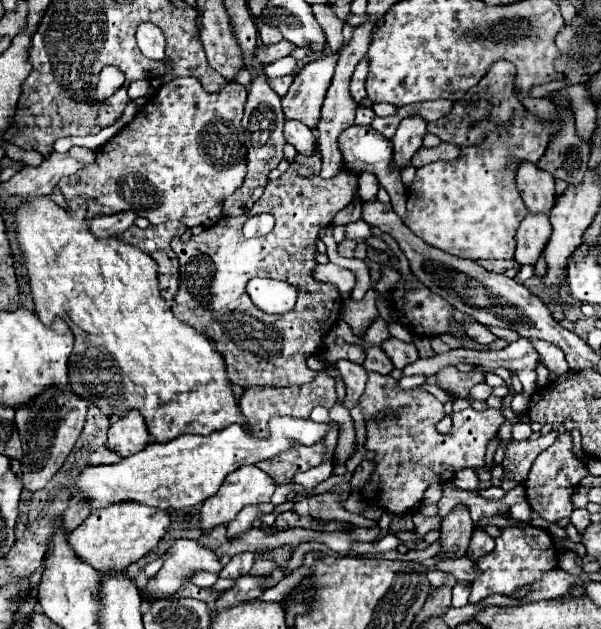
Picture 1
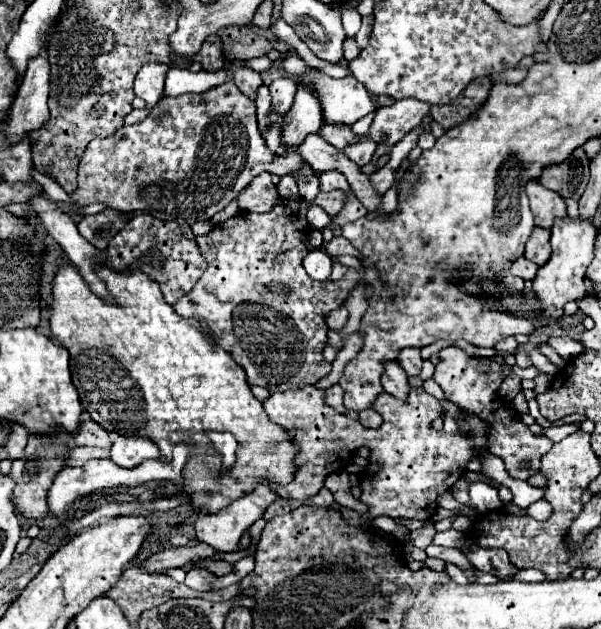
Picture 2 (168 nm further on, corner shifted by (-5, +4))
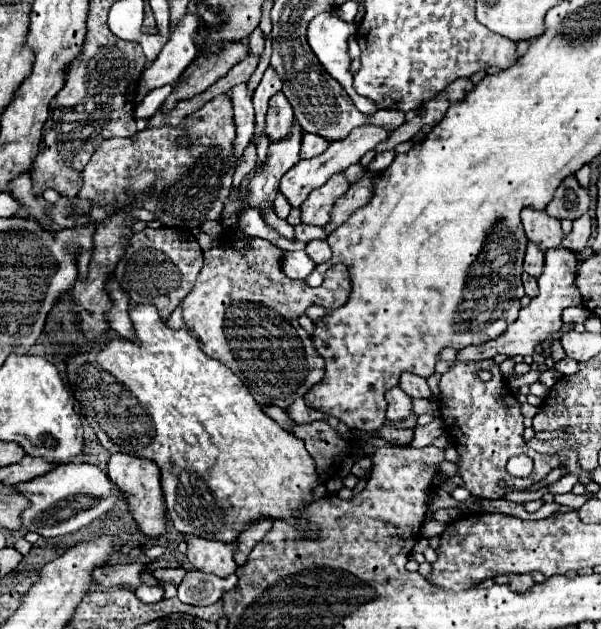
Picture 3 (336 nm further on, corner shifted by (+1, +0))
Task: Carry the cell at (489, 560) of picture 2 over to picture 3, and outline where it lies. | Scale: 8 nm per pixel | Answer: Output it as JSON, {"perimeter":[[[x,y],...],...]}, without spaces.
{"perimeter":[[[500,575],[494,581],[500,583],[500,585],[506,583],[514,591],[530,591],[536,585],[536,581],[532,579],[532,575]]]}

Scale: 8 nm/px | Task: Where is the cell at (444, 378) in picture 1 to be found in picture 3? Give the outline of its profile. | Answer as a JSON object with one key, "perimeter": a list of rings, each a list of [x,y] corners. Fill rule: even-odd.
{"perimeter":[[[496,361],[478,363],[456,363],[440,381],[440,417],[446,433],[454,439],[458,451],[458,473],[462,477],[462,487],[466,487],[474,497],[482,499],[502,499],[508,491],[526,491],[536,483],[542,483],[546,475],[562,467],[564,459],[560,455],[542,455],[532,451],[522,439],[524,423],[520,413],[520,403],[508,387],[506,379],[498,371]],[[486,369],[492,373],[490,381],[482,381],[478,371]],[[526,453],[534,461],[534,471],[530,477],[510,477],[506,471],[506,461],[512,455]],[[500,481],[504,489],[500,489]]]}

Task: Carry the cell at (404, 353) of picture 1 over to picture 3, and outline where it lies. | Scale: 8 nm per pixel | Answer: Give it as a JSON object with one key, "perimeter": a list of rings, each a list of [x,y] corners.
{"perimeter":[[[402,373],[400,389],[406,391],[410,395],[410,399],[430,399],[430,395],[432,395],[426,379],[412,375],[412,373]]]}

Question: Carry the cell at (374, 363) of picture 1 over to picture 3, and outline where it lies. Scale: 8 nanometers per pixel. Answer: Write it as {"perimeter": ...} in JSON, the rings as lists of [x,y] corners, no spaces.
{"perimeter":[[[394,387],[386,393],[386,401],[388,401],[388,411],[386,411],[386,419],[390,423],[400,423],[406,417],[412,415],[412,401],[410,397],[400,389]]]}

